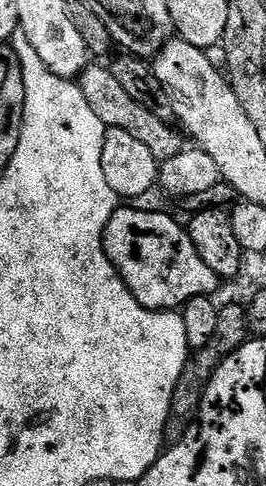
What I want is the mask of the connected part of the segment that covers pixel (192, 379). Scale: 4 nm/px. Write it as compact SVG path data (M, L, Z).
M230 303L227 307L223 306L219 310L216 321L216 337L212 337L212 341L208 341L208 345L204 345L204 349L195 351L189 356L186 367L180 373L180 381L172 393L170 412L166 422L165 442L167 444L179 443L185 437L190 426L194 424L194 420L198 418L198 410L202 404L206 386L210 383L210 378L214 376L214 371L229 355L236 353L248 342L250 334L248 311L243 304L241 307L238 303Z

